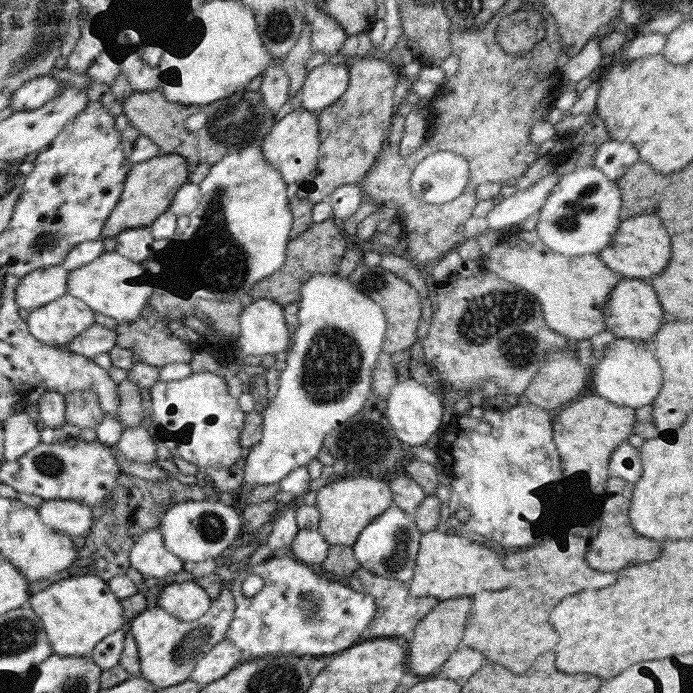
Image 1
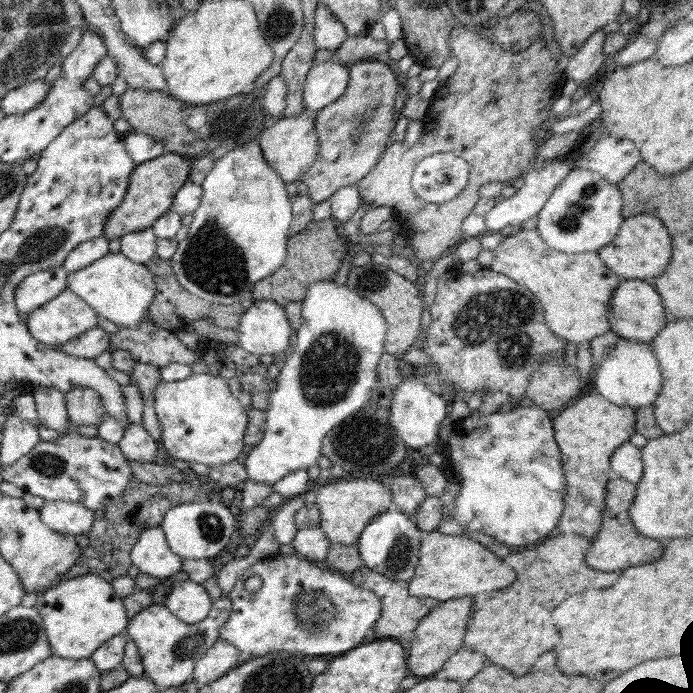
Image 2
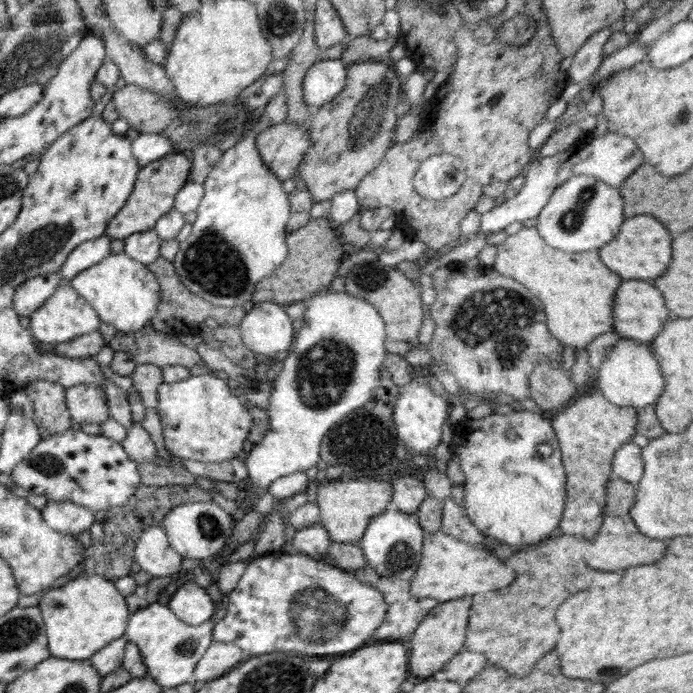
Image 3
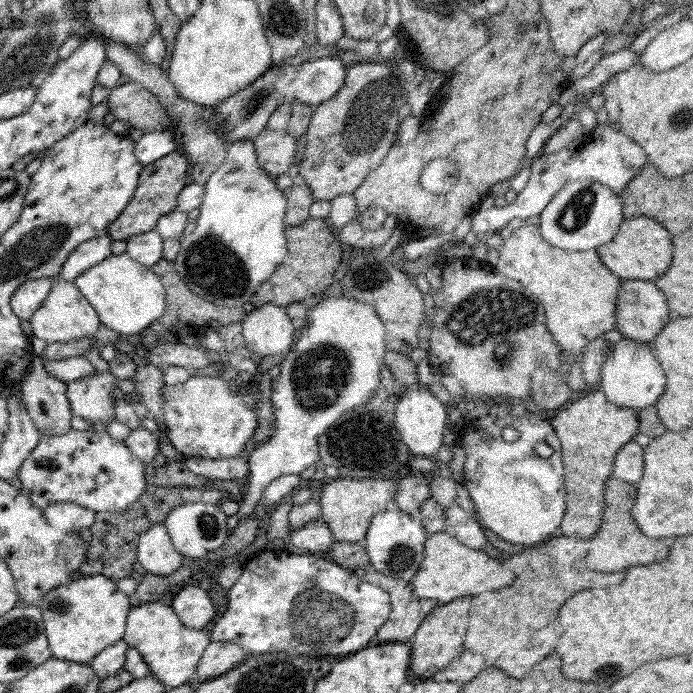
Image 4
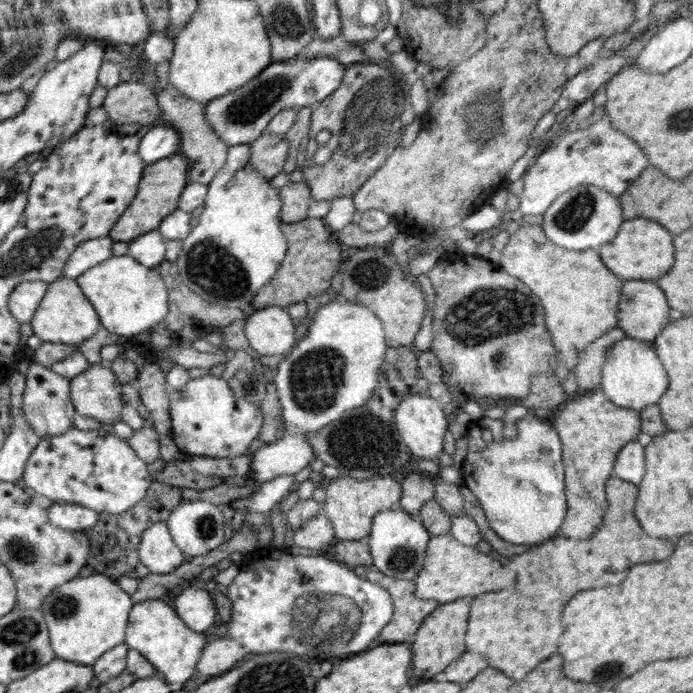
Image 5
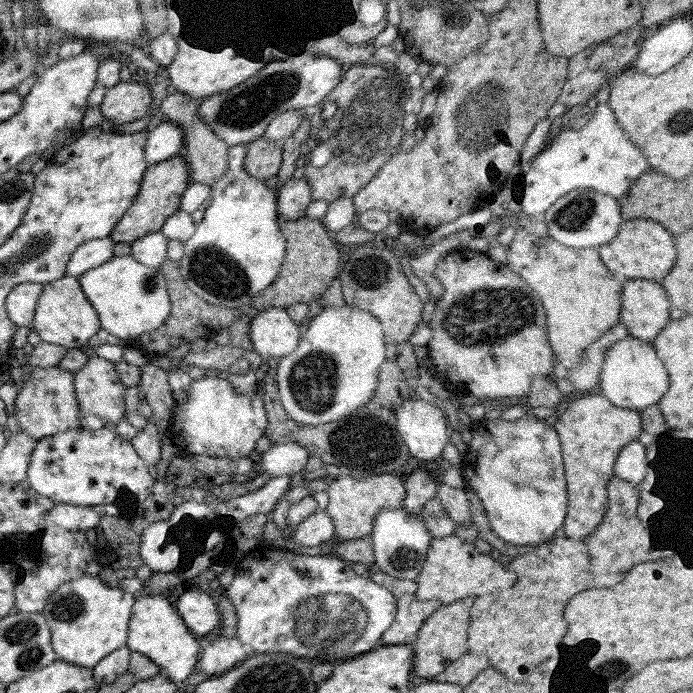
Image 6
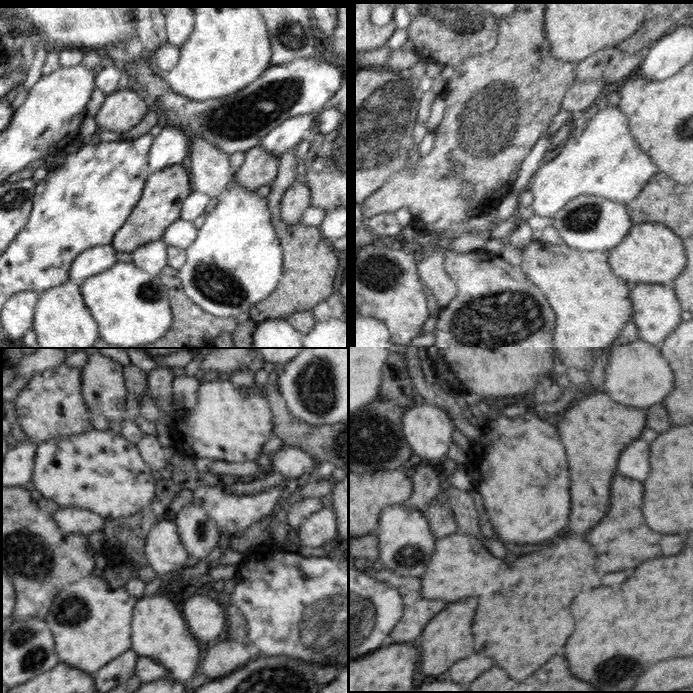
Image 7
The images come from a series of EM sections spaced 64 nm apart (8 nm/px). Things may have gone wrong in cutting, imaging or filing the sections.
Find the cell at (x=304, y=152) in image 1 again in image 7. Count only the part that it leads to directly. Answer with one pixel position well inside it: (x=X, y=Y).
(x=260, y=169)

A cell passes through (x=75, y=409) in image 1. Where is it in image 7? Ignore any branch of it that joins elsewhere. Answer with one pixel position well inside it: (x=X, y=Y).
(x=104, y=389)

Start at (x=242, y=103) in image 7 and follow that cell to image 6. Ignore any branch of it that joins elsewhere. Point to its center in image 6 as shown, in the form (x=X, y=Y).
(x=239, y=116)

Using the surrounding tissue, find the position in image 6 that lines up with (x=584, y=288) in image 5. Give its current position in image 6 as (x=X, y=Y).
(x=584, y=288)

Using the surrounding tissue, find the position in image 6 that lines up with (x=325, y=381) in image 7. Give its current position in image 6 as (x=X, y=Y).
(x=322, y=379)

